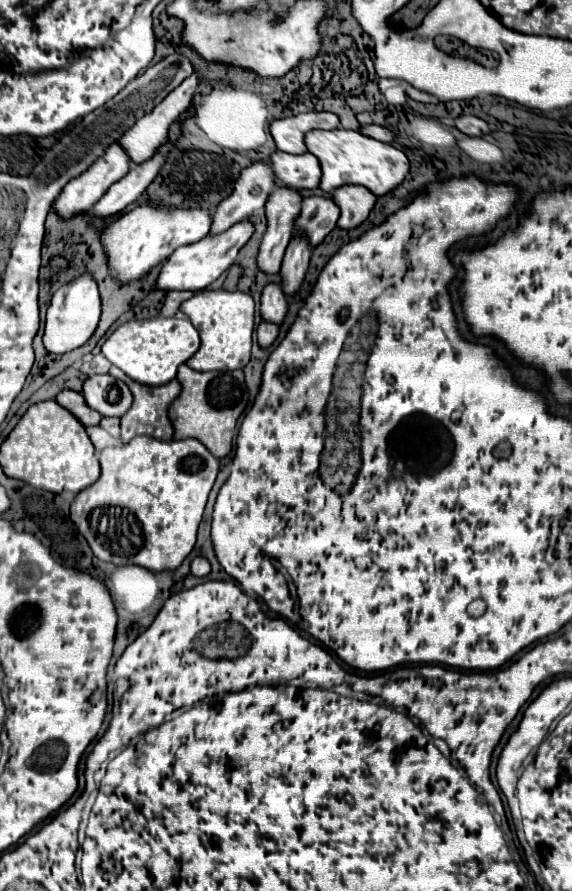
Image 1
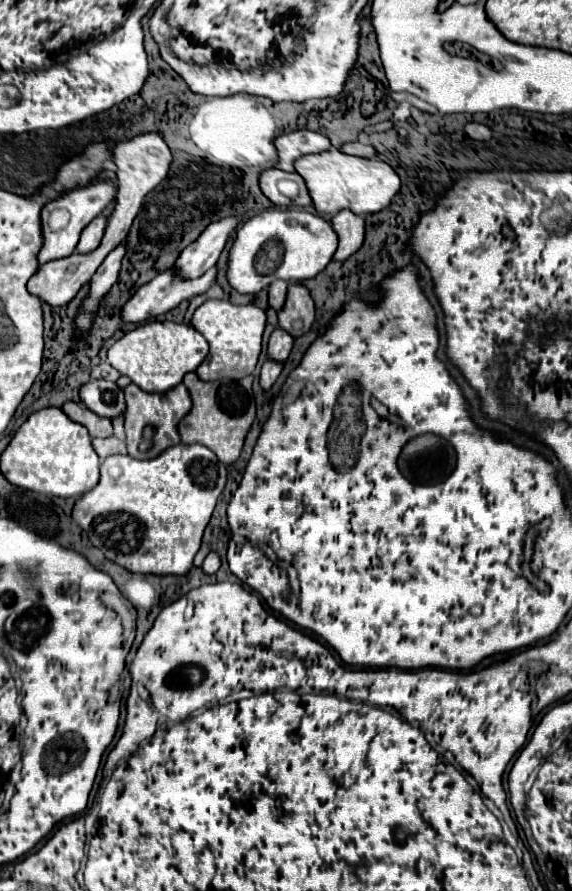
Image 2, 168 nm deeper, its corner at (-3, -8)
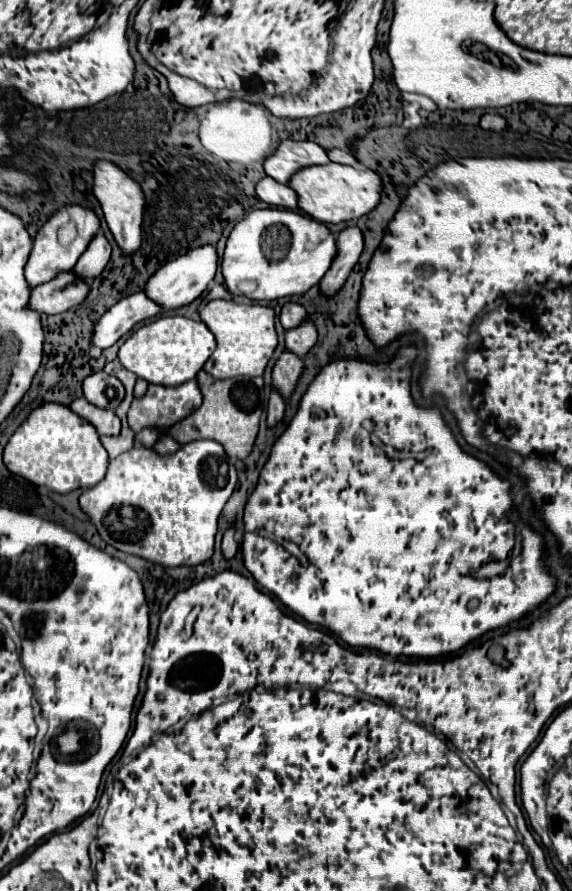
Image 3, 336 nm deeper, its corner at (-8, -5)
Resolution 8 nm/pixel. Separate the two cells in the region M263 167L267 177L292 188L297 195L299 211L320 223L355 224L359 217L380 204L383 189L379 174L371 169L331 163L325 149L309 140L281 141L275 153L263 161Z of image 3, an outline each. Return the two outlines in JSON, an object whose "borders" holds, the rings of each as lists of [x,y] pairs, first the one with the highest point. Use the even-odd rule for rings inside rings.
{"borders":[[[[286,139],[281,141],[273,155],[269,155],[263,161],[264,171],[267,177],[274,181],[287,184],[292,174],[300,169],[313,165],[326,165],[331,163],[325,149],[316,143],[304,140],[295,141]]],[[[327,163],[300,169],[292,174],[287,185],[297,195],[297,208],[303,214],[324,224],[355,224],[359,217],[370,213],[380,204],[382,182],[379,174],[371,169],[354,168],[348,165]]]]}

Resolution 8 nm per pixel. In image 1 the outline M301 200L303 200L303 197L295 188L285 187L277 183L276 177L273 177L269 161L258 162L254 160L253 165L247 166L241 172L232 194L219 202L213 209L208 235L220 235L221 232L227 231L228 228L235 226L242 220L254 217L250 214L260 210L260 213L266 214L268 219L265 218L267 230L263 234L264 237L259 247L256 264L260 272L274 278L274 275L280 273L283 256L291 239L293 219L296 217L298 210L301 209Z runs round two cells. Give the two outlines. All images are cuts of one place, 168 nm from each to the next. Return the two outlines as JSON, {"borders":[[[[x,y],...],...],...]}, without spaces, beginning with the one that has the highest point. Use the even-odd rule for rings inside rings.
{"borders":[[[[254,160],[253,165],[241,172],[232,194],[213,209],[208,235],[220,235],[242,220],[254,217],[250,214],[258,210],[264,212],[266,202],[276,186],[278,183],[269,161]]],[[[278,184],[266,202],[263,215],[267,230],[263,234],[256,258],[258,270],[264,275],[275,277],[280,273],[283,256],[291,239],[291,226],[303,197],[295,188]]]]}

